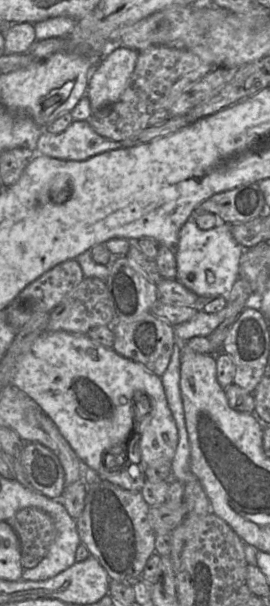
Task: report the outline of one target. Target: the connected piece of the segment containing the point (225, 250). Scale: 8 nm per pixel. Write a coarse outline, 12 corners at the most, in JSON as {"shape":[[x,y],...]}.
{"shape":[[192,214],[174,249],[175,280],[203,299],[226,296],[244,248],[230,225]]}

